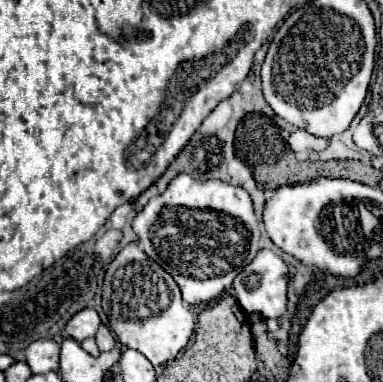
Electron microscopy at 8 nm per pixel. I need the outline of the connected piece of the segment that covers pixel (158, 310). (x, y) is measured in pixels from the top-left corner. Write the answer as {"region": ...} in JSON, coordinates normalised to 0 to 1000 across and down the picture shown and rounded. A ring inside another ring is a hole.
{"region":[[[332,639],[290,686],[269,728],[269,817],[326,911],[363,916],[399,958],[452,942],[493,895],[509,832],[473,785],[457,733],[352,639]]]}

